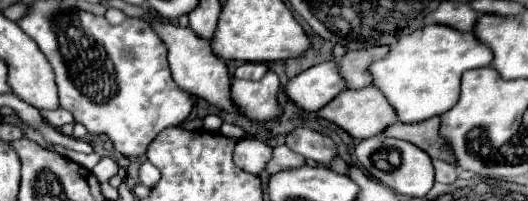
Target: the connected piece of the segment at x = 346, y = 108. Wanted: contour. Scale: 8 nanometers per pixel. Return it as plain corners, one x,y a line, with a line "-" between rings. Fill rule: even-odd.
366,86
362,90
342,90
326,104
326,108
318,110
318,116
334,122
358,140
376,136
382,128
386,128
386,124
396,120
386,96
382,96
374,86

